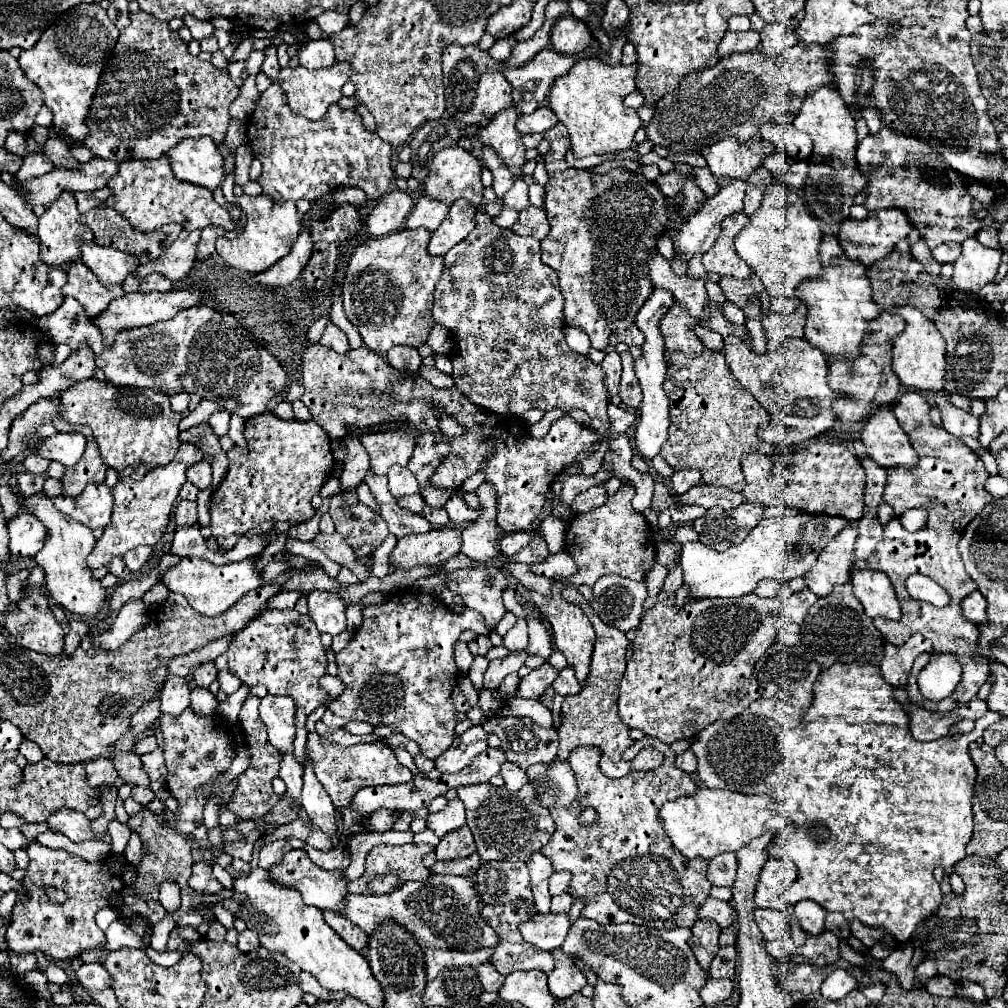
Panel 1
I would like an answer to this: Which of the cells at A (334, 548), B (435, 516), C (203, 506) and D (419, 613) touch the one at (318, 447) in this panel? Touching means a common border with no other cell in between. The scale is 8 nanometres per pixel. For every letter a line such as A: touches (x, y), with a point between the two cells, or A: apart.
A: apart
B: apart
C: touches (210, 507)
D: apart

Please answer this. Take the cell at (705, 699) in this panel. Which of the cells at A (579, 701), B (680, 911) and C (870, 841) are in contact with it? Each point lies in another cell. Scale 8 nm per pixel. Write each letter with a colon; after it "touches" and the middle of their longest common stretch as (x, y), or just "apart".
A: touches (618, 698)
B: touches (658, 739)
C: touches (719, 719)

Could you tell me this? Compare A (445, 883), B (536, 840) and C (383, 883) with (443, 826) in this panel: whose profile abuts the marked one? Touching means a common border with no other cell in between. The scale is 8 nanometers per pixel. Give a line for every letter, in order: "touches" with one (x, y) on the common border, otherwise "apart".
A: apart
B: touches (464, 808)
C: apart

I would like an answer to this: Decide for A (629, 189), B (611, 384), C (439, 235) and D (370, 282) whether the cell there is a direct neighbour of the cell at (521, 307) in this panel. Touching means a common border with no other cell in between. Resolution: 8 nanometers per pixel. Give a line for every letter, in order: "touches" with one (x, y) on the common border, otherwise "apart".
A: touches (557, 278)
B: touches (603, 381)
C: touches (466, 236)
D: touches (434, 291)

